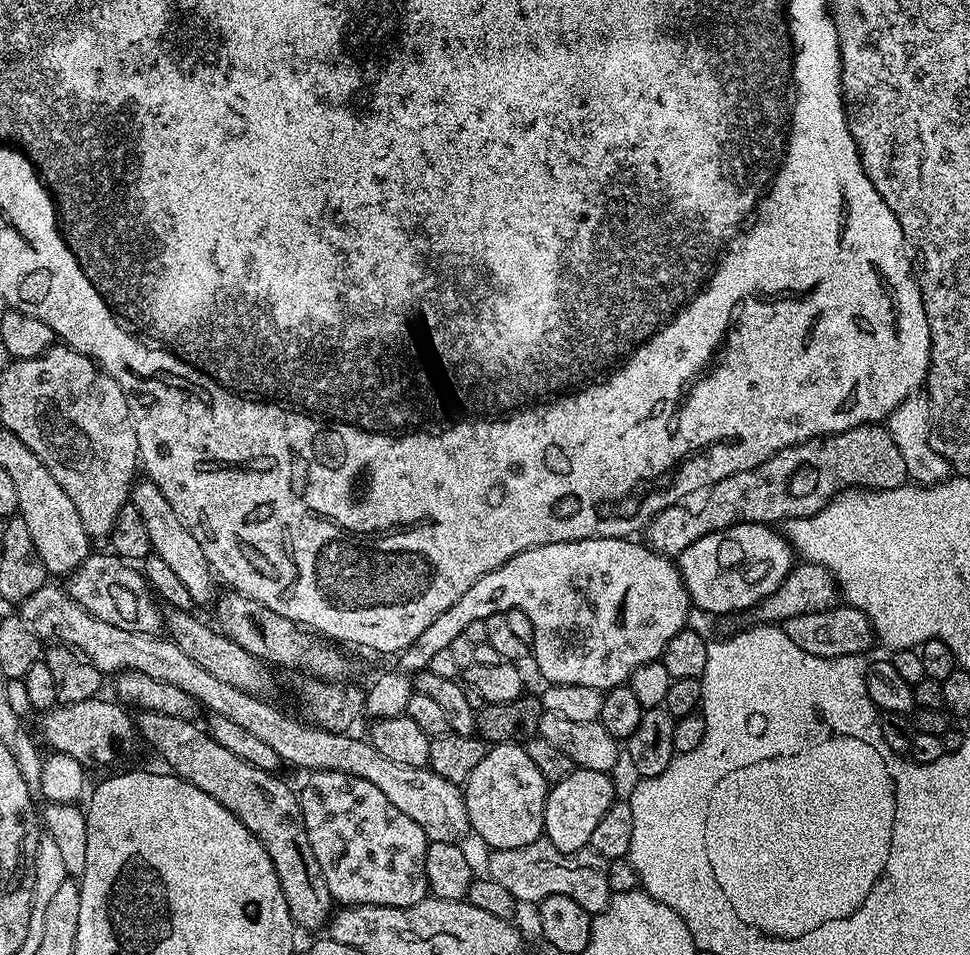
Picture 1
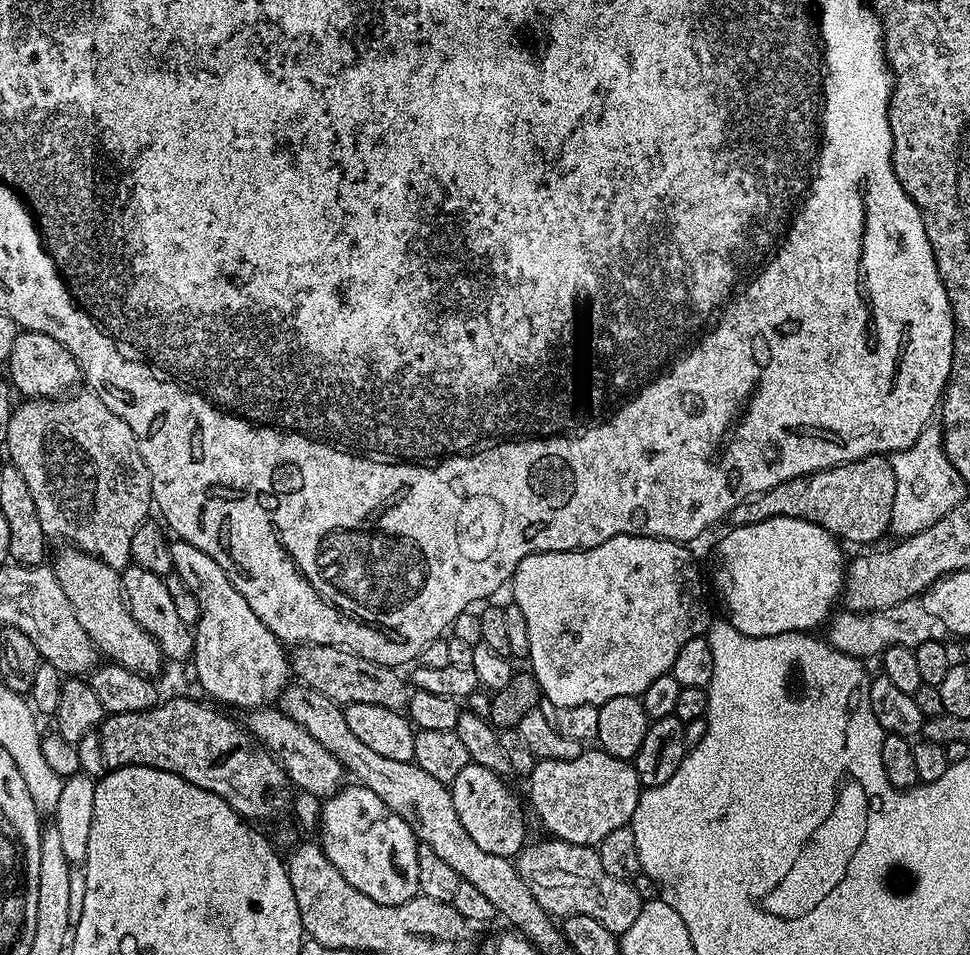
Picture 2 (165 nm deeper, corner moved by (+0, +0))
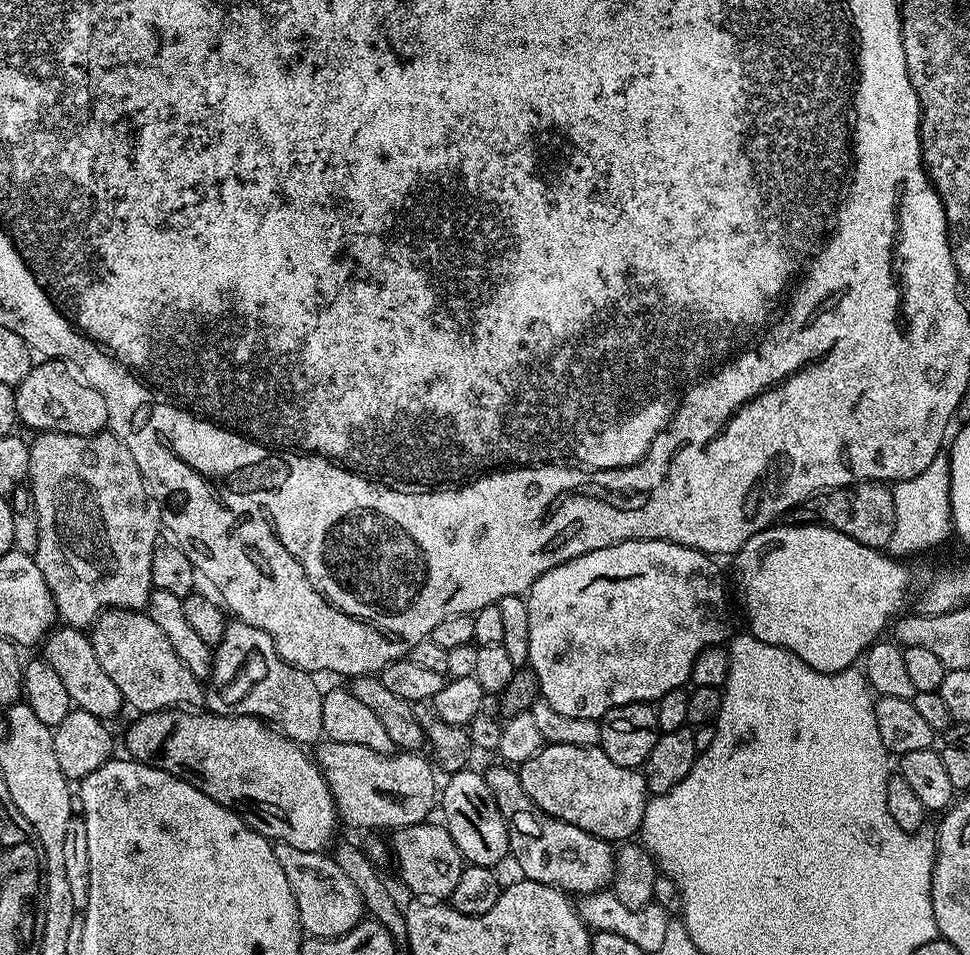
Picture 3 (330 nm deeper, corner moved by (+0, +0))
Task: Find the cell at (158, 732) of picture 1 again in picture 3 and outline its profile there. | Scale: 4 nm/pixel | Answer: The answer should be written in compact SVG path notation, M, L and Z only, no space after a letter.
M71 626L53 627L43 641L43 648L43 659L47 660L50 666L54 666L54 671L62 677L76 708L86 710L98 719L108 722L111 721L111 716L119 714L120 708L125 707L122 690L118 690L118 686L114 686L114 681L106 675L106 670L98 666L92 641L81 629Z

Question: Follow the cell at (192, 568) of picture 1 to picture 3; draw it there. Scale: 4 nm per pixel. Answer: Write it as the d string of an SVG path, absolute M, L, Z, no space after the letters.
M233 619L226 626L226 634L222 634L222 642L212 654L212 674L206 688L206 708L217 716L254 716L257 720L275 726L289 740L295 740L301 746L312 743L315 745L324 736L324 727L322 688L312 680L315 679L309 673L290 666L280 657L272 636L266 634L266 630L258 630L246 622Z

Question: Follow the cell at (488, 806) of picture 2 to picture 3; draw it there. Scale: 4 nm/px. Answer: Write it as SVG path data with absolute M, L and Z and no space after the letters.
M472 771L453 772L447 777L448 785L442 788L442 823L468 864L495 869L496 864L509 855L508 824L502 818L498 802L494 802L494 794L490 794L490 786L486 786L483 775Z

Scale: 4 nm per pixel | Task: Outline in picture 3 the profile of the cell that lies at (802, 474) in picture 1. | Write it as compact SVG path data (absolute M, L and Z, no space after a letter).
M864 480L860 484L847 484L844 488L830 488L815 504L815 519L824 527L838 530L854 538L854 542L862 542L862 546L887 549L895 524L894 498L887 483Z

